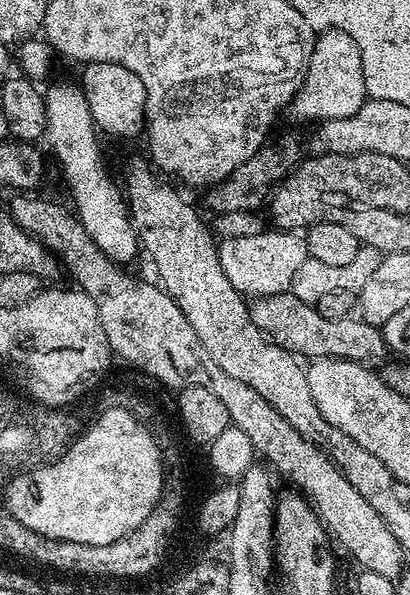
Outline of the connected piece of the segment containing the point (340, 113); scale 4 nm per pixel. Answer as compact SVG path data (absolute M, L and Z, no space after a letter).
M326 30L323 31L314 41L313 51L310 54L309 63L306 65L306 71L303 74L302 83L298 87L297 93L294 95L294 99L290 101L290 105L288 107L288 114L298 122L308 122L311 119L316 120L315 122L323 122L328 119L343 119L346 116L352 116L353 112L359 110L362 107L363 103L366 101L367 92L366 85L364 84L363 78L363 64L360 60L359 49L356 48L355 42L352 40L347 33L344 33L343 30Z

